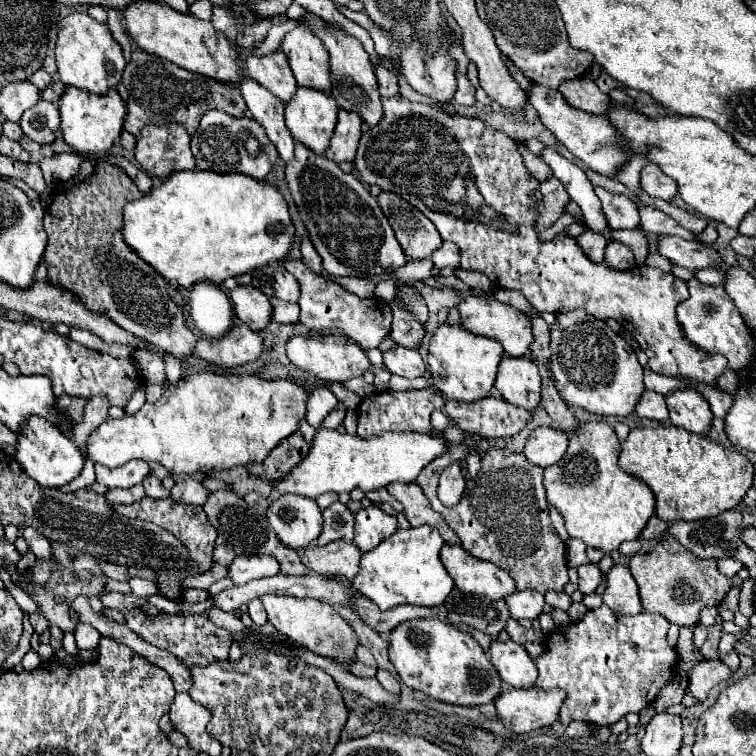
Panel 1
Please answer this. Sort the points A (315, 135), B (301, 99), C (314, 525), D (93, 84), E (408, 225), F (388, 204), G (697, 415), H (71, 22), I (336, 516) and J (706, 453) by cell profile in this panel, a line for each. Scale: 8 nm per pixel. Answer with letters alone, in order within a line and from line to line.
A B
C
D H
E F
G
I
J

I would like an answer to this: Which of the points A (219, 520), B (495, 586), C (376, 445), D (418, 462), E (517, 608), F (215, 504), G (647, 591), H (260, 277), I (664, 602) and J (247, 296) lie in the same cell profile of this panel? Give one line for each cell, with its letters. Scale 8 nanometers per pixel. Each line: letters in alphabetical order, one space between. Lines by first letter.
A F
B
C D
E
G I
H
J

